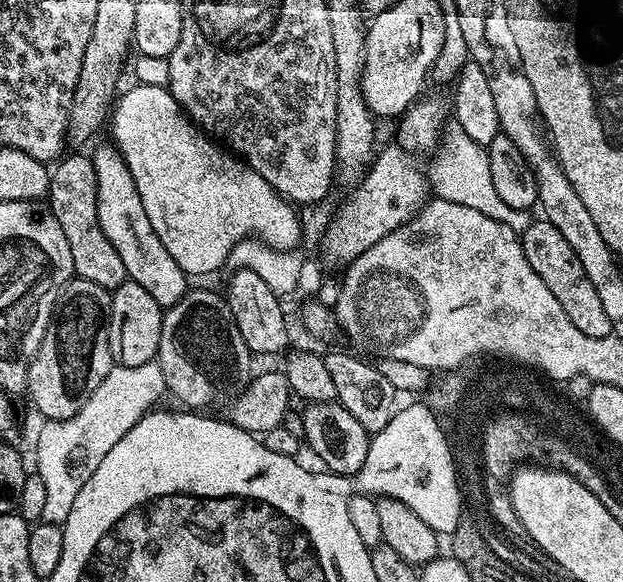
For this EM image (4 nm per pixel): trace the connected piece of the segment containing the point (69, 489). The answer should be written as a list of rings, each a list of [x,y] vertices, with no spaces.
[[[158,362],[145,363],[135,367],[115,365],[111,367],[108,377],[104,377],[104,381],[100,381],[100,385],[96,385],[96,389],[88,397],[88,401],[84,401],[84,409],[80,409],[80,413],[76,413],[76,417],[51,419],[41,424],[43,427],[38,431],[38,448],[34,451],[35,457],[38,458],[36,474],[44,481],[44,489],[48,493],[48,501],[44,501],[41,522],[65,524],[68,513],[72,513],[72,501],[76,501],[80,489],[84,489],[88,477],[92,477],[92,473],[96,473],[100,461],[104,461],[104,457],[108,457],[112,445],[116,445],[116,441],[120,441],[120,437],[124,437],[124,433],[128,433],[128,429],[132,429],[132,425],[136,425],[136,421],[143,419],[150,410],[155,408],[157,403],[154,402],[161,395],[165,396],[166,394],[164,373]]]

